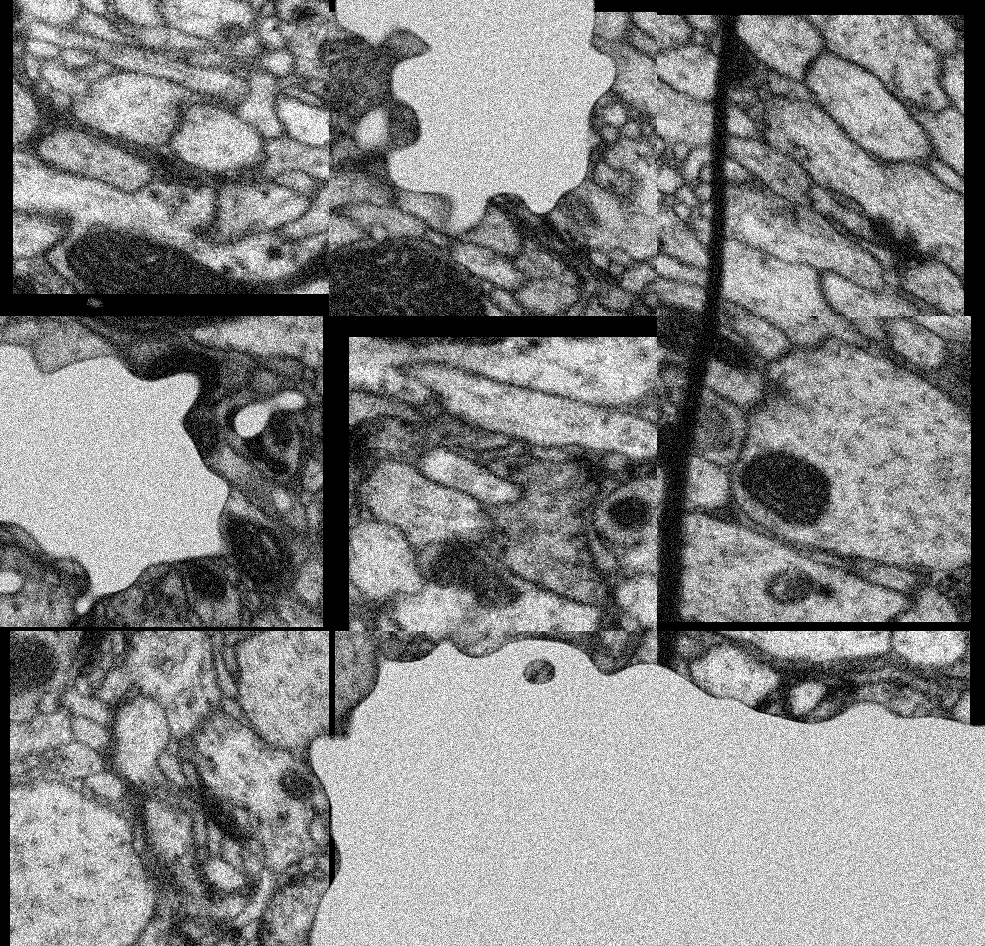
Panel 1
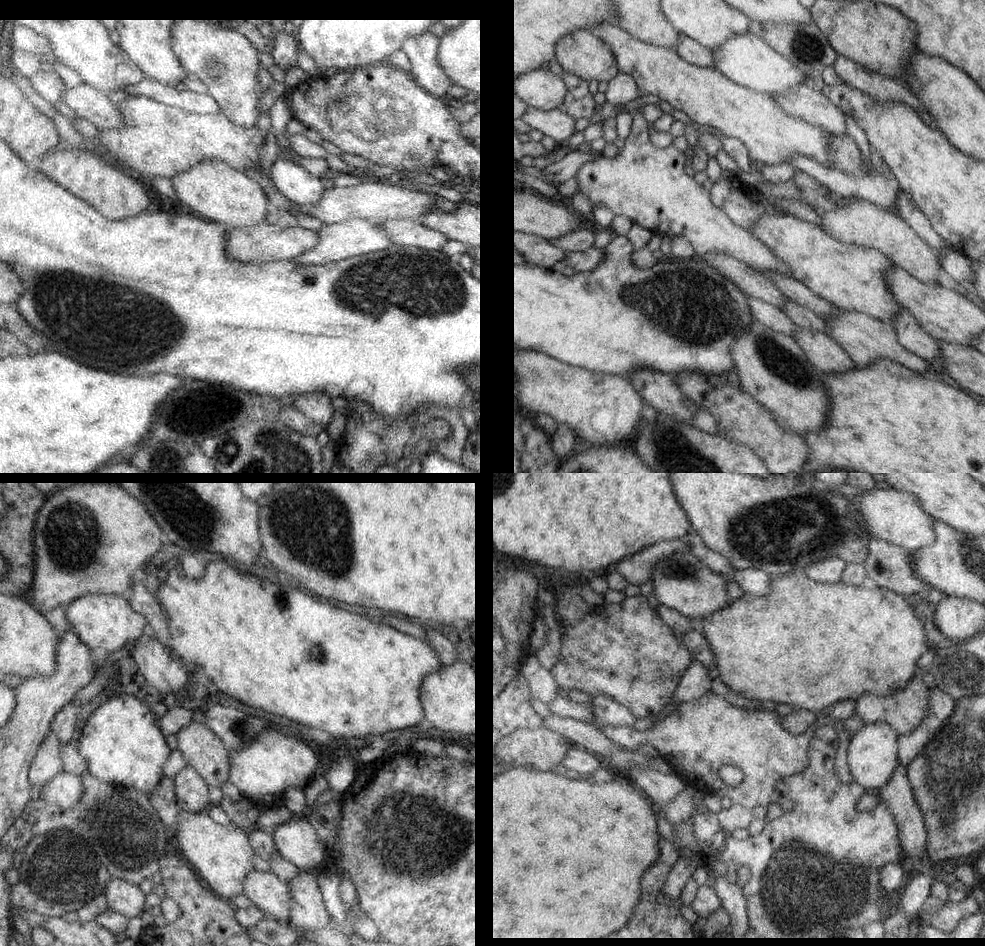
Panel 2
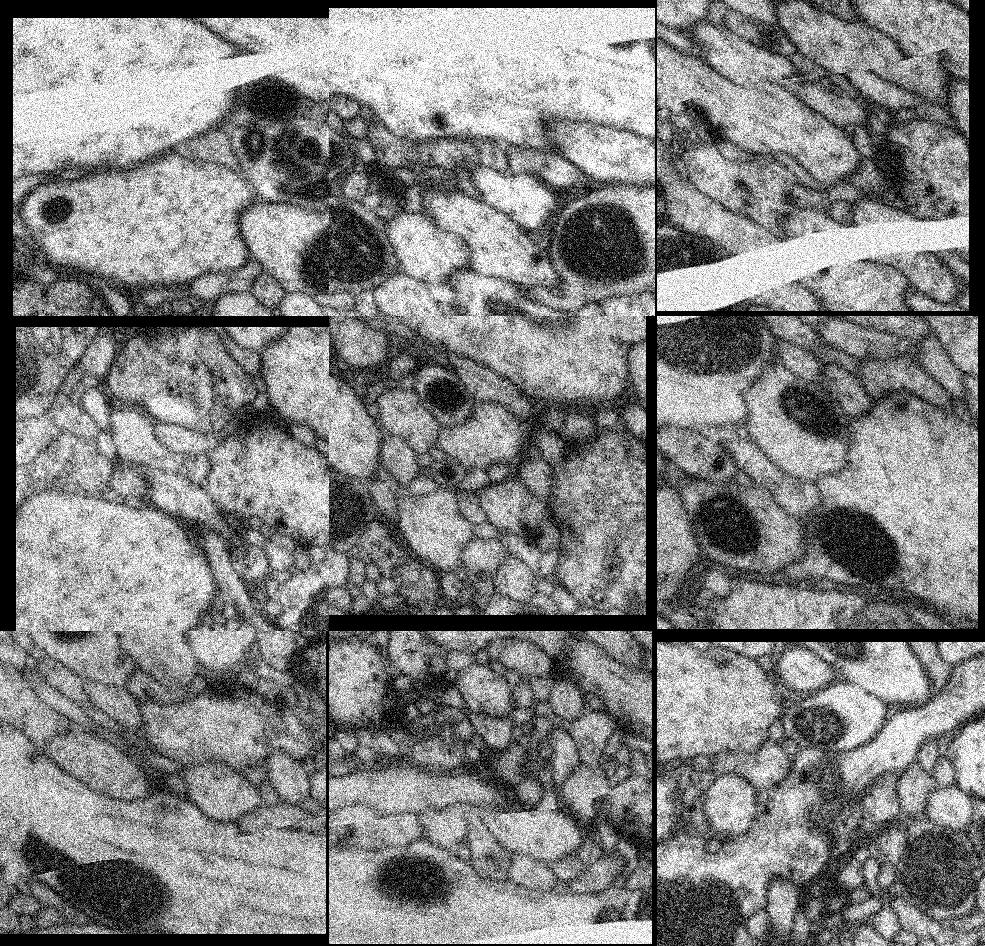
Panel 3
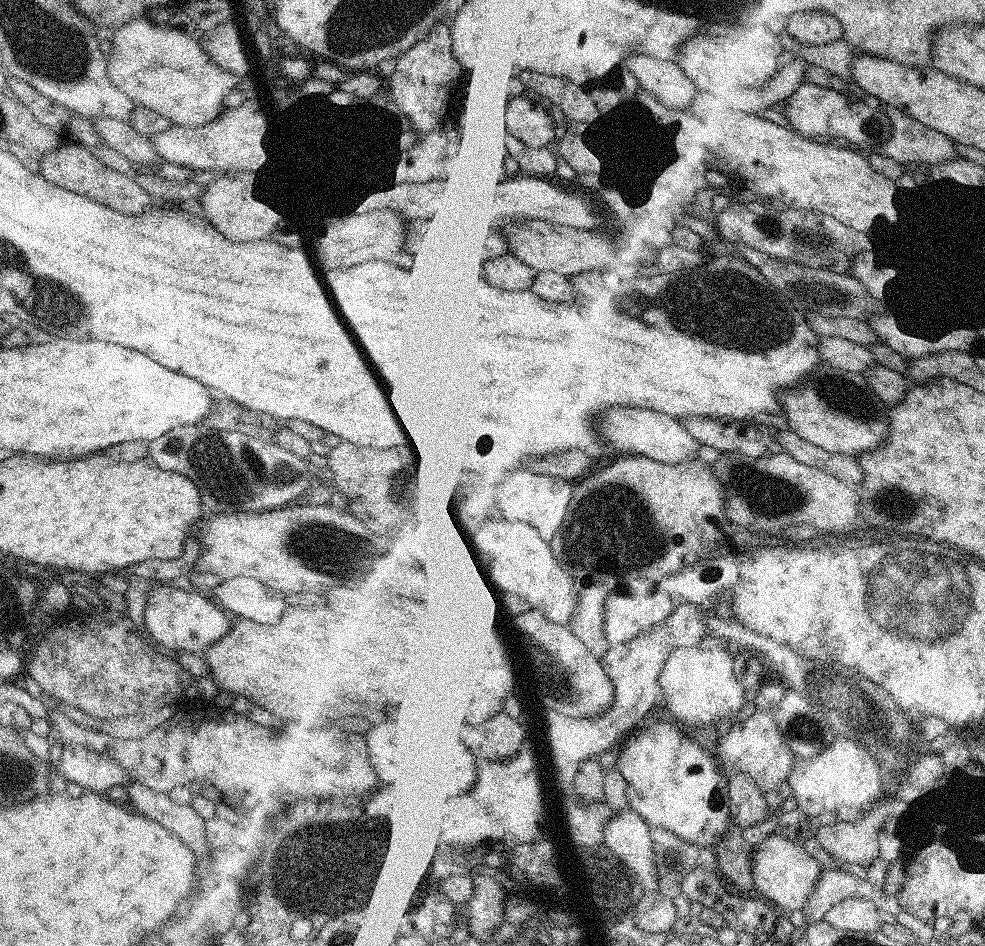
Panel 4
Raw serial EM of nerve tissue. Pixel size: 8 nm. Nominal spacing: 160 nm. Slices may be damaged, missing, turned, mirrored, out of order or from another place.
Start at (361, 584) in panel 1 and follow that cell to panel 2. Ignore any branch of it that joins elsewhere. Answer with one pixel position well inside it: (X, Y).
(894, 515)

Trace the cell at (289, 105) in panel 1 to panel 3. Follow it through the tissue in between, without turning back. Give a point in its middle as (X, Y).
(289, 776)

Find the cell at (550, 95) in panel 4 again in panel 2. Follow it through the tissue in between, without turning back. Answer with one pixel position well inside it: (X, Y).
(582, 51)

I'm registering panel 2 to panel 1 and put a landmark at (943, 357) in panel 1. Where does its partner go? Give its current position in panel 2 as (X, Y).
(968, 366)

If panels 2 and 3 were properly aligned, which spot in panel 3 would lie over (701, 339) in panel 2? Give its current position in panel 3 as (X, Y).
(694, 366)

